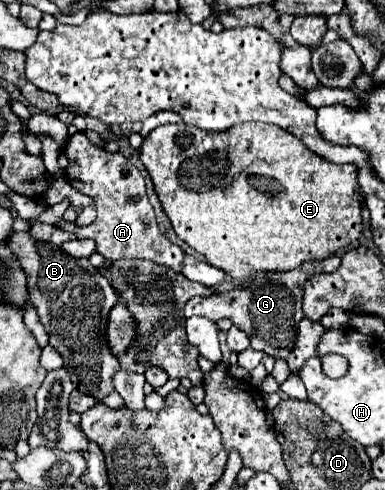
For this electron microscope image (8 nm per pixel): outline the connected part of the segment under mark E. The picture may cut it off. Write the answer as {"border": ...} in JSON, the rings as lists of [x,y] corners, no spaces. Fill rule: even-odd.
{"border":[[[185,122],[179,124],[163,124],[159,128],[155,128],[145,140],[143,146],[139,150],[139,158],[145,164],[145,168],[149,170],[149,176],[155,184],[155,192],[163,204],[165,214],[169,216],[175,234],[185,240],[193,250],[197,250],[199,254],[203,254],[207,258],[207,262],[215,268],[221,268],[225,274],[233,276],[233,278],[249,278],[255,272],[287,272],[295,266],[299,266],[305,260],[321,260],[331,256],[333,252],[345,248],[351,242],[357,242],[359,234],[361,234],[361,194],[359,194],[359,186],[357,186],[357,170],[351,164],[333,164],[327,162],[323,158],[319,158],[315,152],[311,152],[299,138],[295,138],[293,134],[285,132],[279,126],[263,126],[257,122],[245,122],[239,126],[233,126],[231,130],[223,132],[223,134],[207,134],[205,130],[199,130],[197,126],[187,126]]]}

